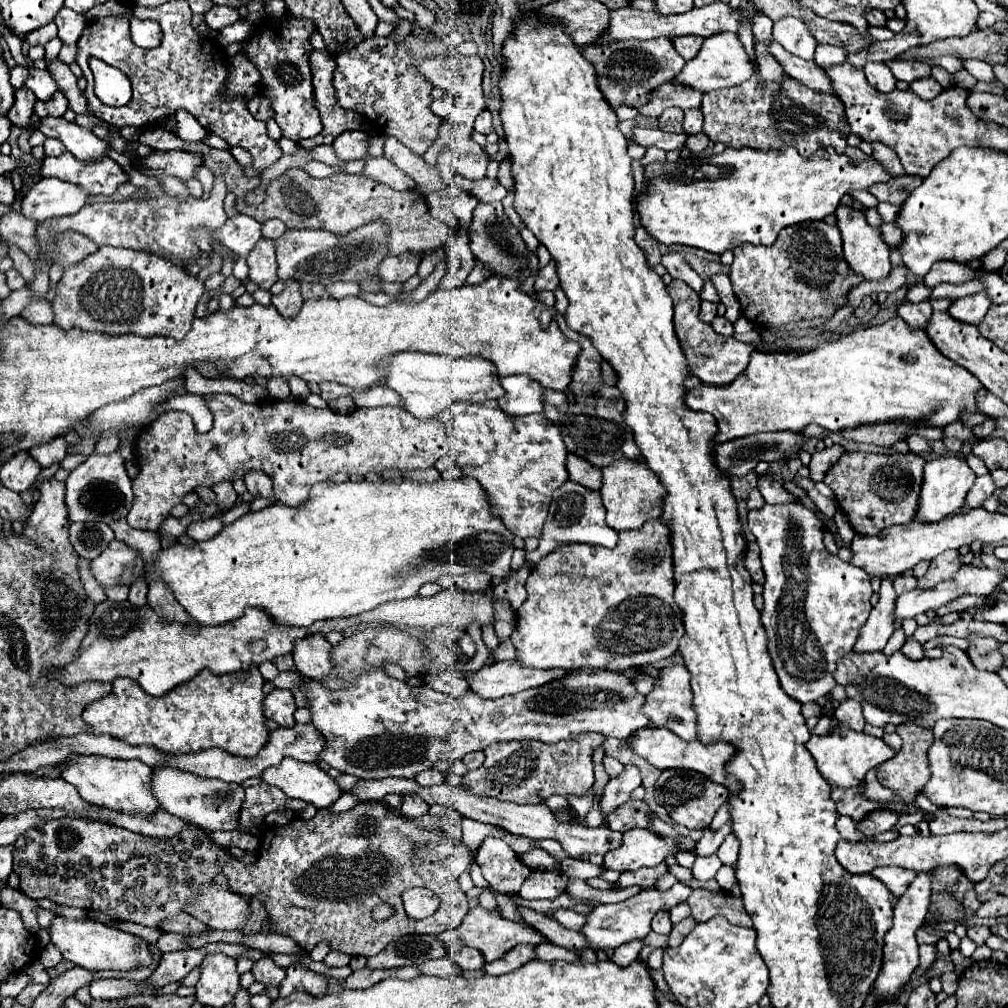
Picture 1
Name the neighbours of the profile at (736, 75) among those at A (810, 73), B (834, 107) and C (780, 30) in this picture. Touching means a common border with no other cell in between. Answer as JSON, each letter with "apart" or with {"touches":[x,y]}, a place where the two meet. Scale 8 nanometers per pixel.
{"A":"apart","B":{"touches":[732,86]},"C":"apart"}

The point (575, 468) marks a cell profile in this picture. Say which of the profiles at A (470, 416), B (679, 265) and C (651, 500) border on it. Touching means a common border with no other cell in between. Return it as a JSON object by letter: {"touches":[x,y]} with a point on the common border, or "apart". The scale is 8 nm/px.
{"A":{"touches":[566,467]},"B":"apart","C":{"touches":[602,479]}}

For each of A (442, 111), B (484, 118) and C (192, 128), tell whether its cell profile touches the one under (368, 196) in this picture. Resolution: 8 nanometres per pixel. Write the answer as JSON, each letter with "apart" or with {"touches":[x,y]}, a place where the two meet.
{"A":"apart","B":"apart","C":{"touches":[185,140]}}

